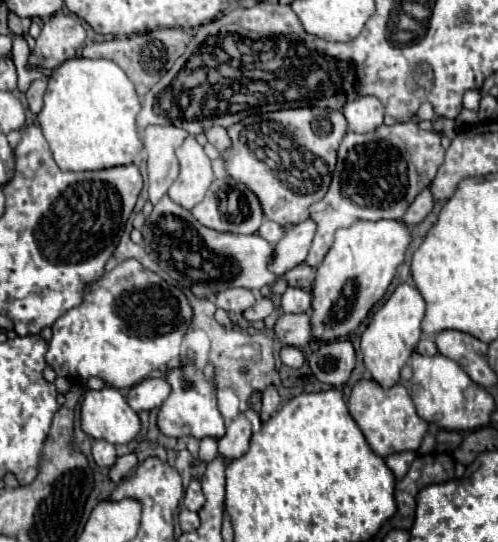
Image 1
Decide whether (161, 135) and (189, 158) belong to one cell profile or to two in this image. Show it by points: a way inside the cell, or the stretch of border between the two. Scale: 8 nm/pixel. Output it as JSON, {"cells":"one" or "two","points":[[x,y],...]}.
{"cells":"two","points":[[167,195],[170,186],[176,181],[180,169],[179,160],[175,153],[176,148],[178,148],[179,145],[182,145],[182,142],[189,135]]}

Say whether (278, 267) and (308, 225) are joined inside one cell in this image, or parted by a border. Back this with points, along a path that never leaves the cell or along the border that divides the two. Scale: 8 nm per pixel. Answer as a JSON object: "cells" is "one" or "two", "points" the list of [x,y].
{"cells":"one","points":[[296,242]]}

